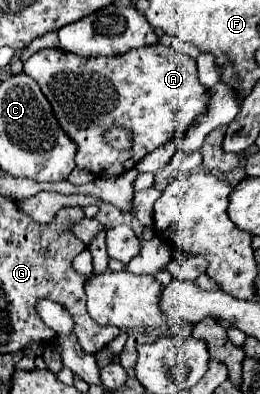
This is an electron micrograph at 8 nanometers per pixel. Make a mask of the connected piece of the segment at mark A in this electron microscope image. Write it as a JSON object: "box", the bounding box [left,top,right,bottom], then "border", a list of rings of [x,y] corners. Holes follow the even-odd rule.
{"box":[23,43,211,177],"border":[[[161,43],[115,57],[91,59],[61,49],[39,49],[23,63],[23,71],[41,85],[61,129],[77,143],[75,165],[97,177],[123,175],[179,131],[187,133],[205,115],[211,95],[197,79],[195,61]],[[109,127],[129,127],[133,131],[133,147],[129,151],[111,147],[101,135]]]}

